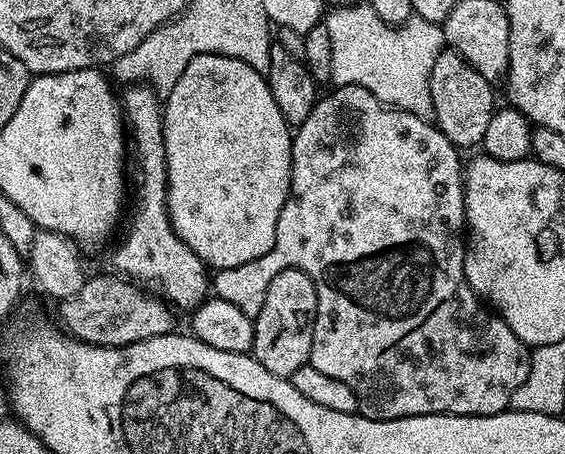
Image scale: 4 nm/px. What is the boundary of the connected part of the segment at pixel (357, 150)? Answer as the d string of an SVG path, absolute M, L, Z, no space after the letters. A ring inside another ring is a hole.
M339 86L332 89L329 97L321 96L313 105L310 115L295 130L292 138L292 192L284 204L282 215L278 219L278 231L274 247L242 267L230 267L219 270L214 277L215 296L223 301L234 303L242 315L256 318L262 311L264 292L270 287L270 279L283 269L300 269L310 279L318 295L318 307L315 311L314 339L310 364L318 367L324 375L339 379L356 392L360 398L359 414L375 421L389 421L399 417L421 417L431 413L453 413L459 417L492 417L503 413L511 406L514 391L522 387L526 375L530 375L532 354L529 346L523 345L506 327L506 323L491 308L485 307L476 292L468 285L464 274L465 238L462 230L466 225L464 216L464 185L466 169L460 165L461 155L450 139L438 129L431 120L407 113L401 109L385 107L370 91L360 86Z

